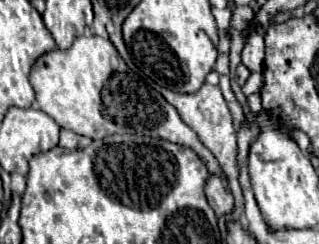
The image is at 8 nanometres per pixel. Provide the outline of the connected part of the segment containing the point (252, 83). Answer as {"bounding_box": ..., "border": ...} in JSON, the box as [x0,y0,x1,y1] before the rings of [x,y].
{"bounding_box":[242,73,262,97],"border":[[[252,73],[246,81],[246,85],[242,87],[242,93],[248,97],[250,93],[258,93],[262,89],[262,73]]]}

